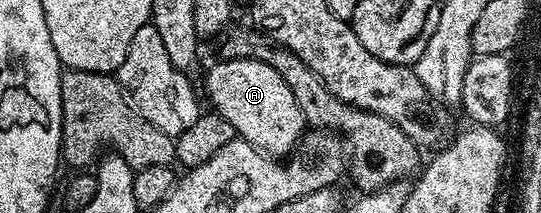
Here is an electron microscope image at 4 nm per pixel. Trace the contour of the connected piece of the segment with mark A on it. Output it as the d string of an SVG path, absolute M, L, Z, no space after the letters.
M253 58L219 59L217 63L211 66L210 73L206 76L206 96L211 104L209 107L230 122L237 135L247 140L254 148L259 148L267 156L289 157L307 131L308 125L300 106L296 106L296 98L292 90L288 90L288 82L284 82L284 78L280 78L280 74L272 70L272 66Z

